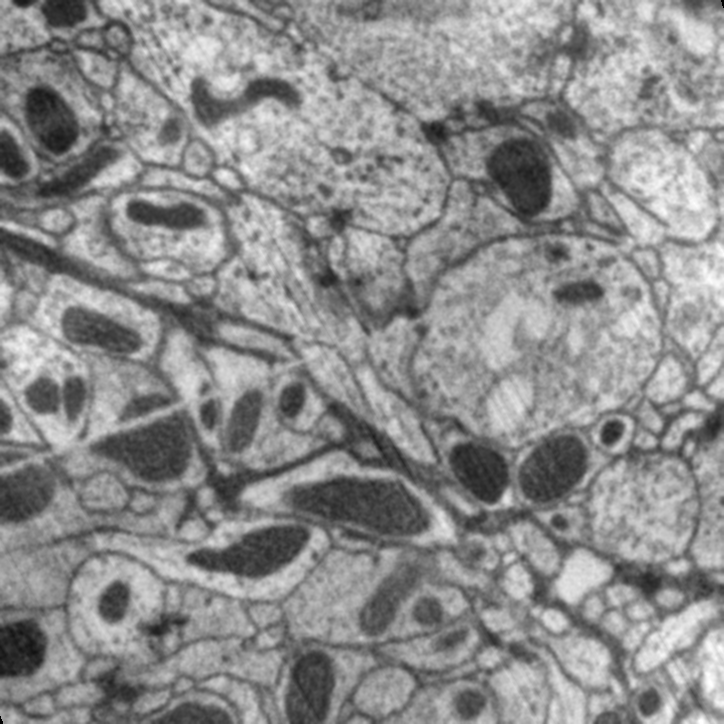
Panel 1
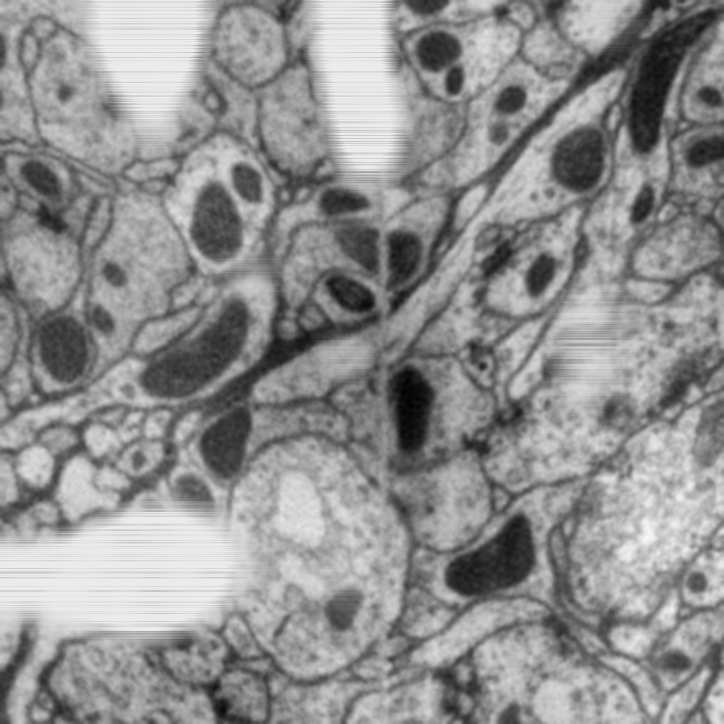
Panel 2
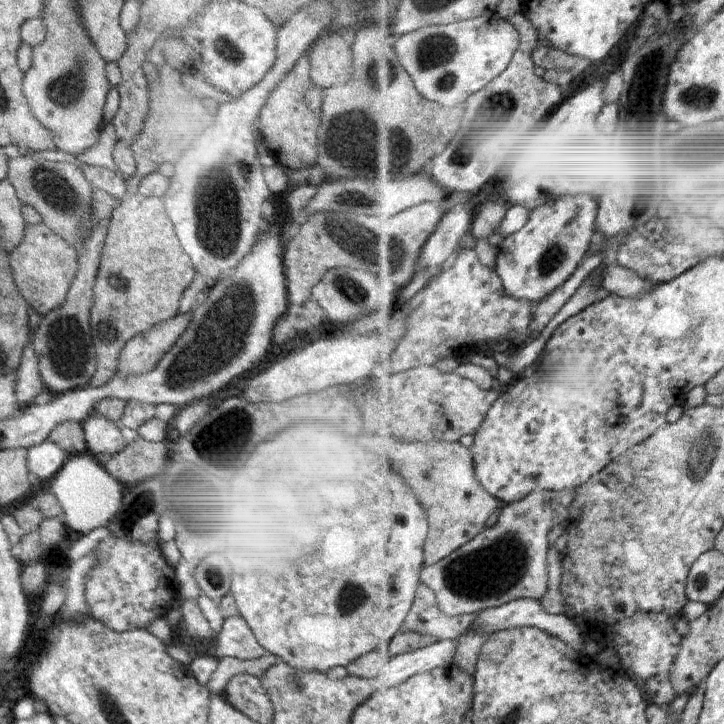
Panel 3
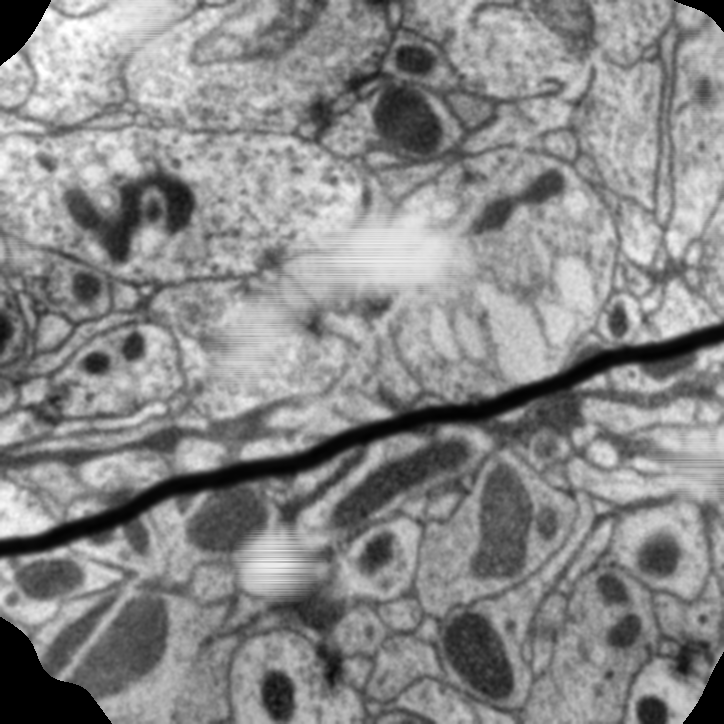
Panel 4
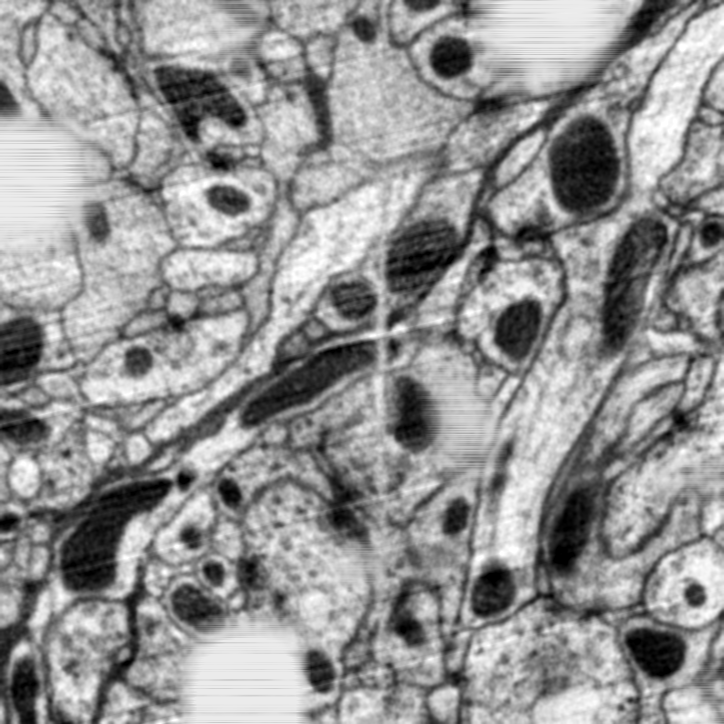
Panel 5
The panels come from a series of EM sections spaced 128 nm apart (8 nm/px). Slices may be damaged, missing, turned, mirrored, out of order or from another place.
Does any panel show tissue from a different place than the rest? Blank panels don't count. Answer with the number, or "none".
none

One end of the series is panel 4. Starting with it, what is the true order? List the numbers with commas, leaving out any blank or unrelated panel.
4, 1, 3, 2, 5

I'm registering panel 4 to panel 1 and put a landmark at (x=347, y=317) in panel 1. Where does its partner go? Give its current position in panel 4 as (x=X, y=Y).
(x=330, y=345)

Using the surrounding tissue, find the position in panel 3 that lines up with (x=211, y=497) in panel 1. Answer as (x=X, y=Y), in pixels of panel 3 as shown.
(x=287, y=174)

